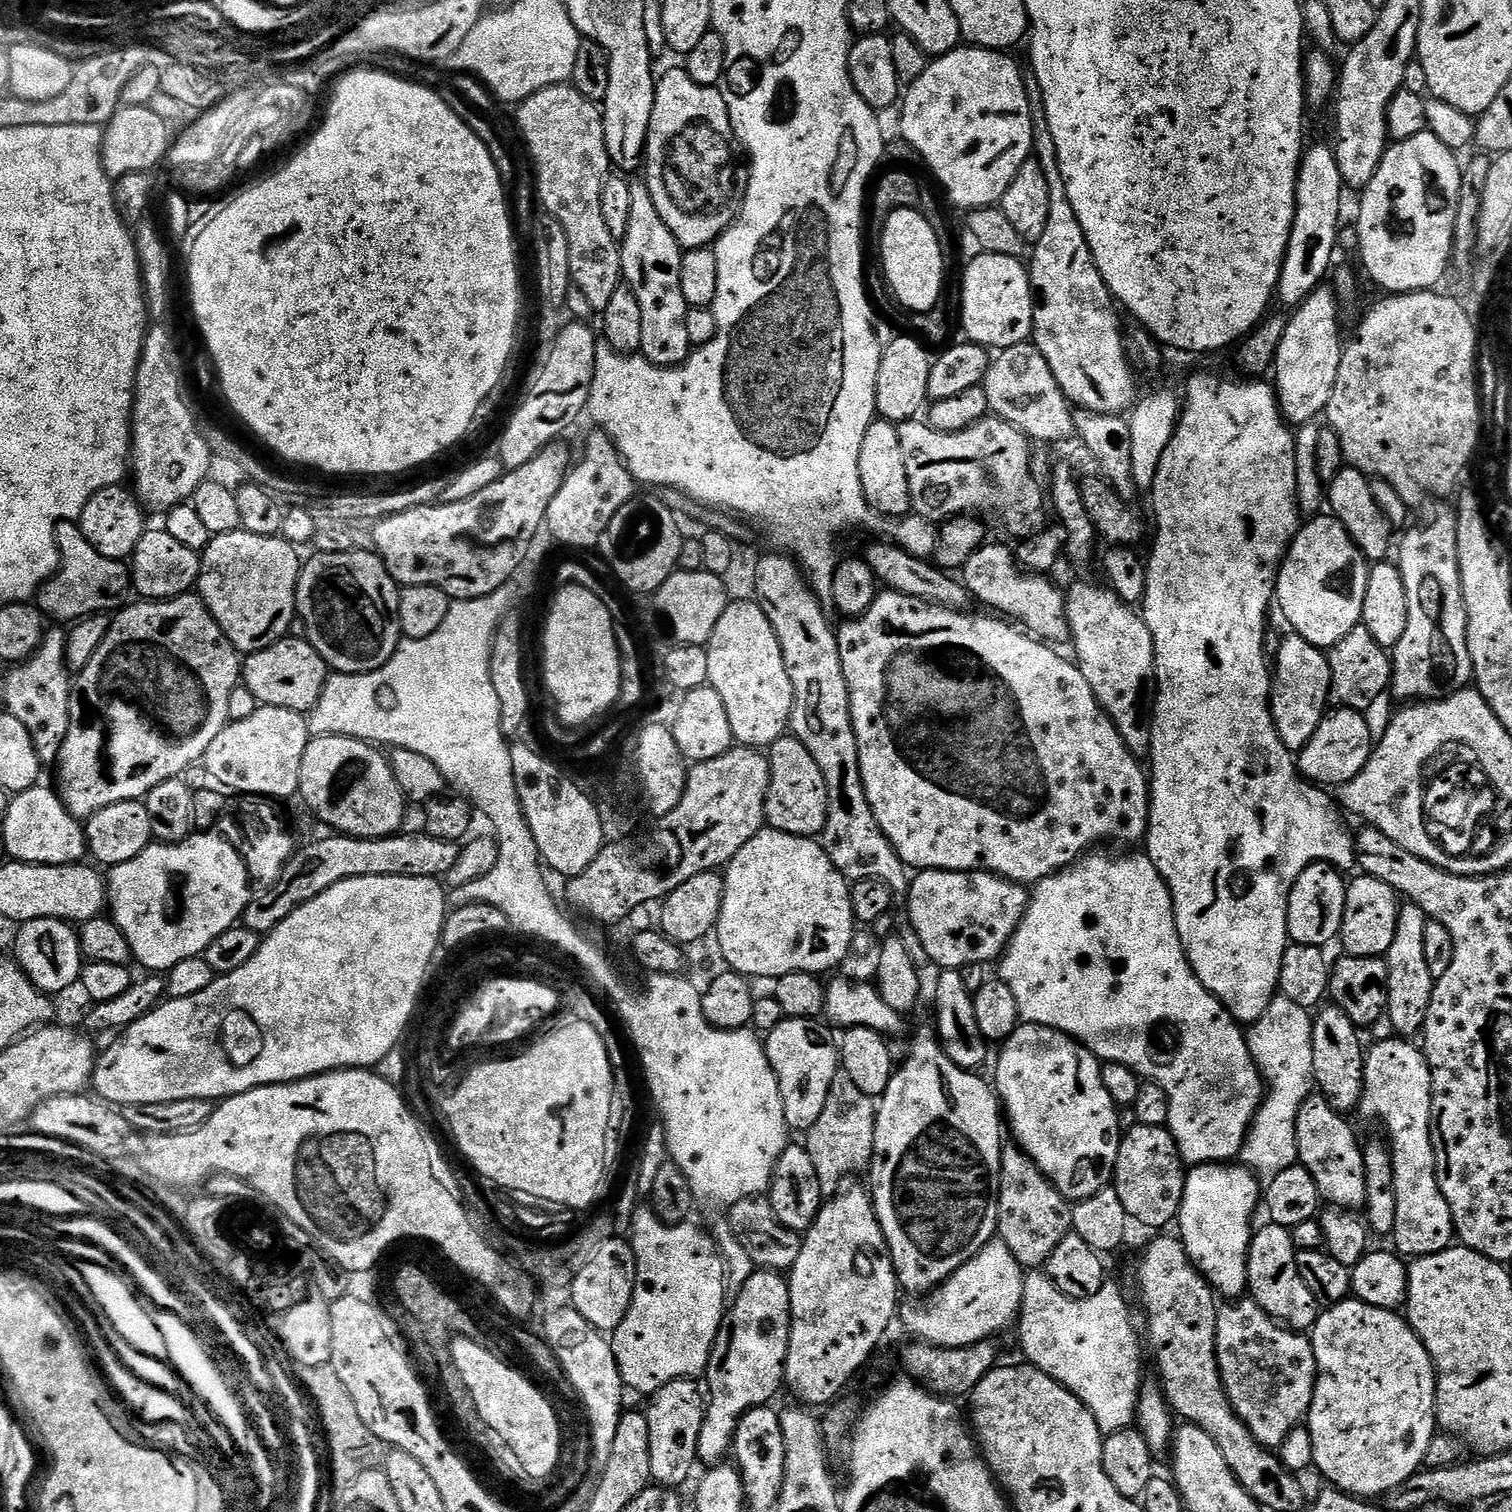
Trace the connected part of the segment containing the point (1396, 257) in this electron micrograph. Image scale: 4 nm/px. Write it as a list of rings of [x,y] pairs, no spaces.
[[[1425,131],[1422,134],[1414,134],[1414,138],[1406,138],[1405,140],[1397,140],[1384,153],[1382,162],[1378,166],[1378,170],[1374,174],[1374,178],[1363,189],[1362,195],[1359,197],[1361,206],[1361,217],[1358,218],[1356,224],[1357,232],[1360,235],[1360,246],[1358,249],[1358,257],[1364,263],[1364,268],[1368,271],[1368,276],[1383,291],[1388,294],[1403,294],[1406,292],[1426,292],[1437,287],[1436,284],[1444,276],[1444,271],[1450,268],[1452,258],[1452,239],[1454,238],[1454,218],[1458,214],[1458,194],[1460,193],[1460,177],[1462,175],[1462,164],[1459,164],[1457,153],[1451,152],[1446,146],[1442,146],[1442,142],[1438,142],[1438,138],[1434,138],[1434,134]]]

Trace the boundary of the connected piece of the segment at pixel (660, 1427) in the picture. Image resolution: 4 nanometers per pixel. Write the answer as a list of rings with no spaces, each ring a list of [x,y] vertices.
[[[695,1379],[675,1380],[651,1393],[652,1400],[646,1407],[648,1429],[650,1430],[650,1468],[652,1480],[661,1488],[679,1489],[692,1476],[692,1467],[698,1464],[698,1434],[702,1430],[706,1411],[706,1396]]]

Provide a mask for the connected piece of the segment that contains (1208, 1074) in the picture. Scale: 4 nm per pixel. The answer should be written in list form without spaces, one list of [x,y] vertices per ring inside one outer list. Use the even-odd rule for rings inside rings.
[[[1096,854],[1085,855],[1077,860],[1072,867],[1065,868],[1063,872],[1056,872],[1035,885],[1026,914],[1022,918],[1018,930],[1012,935],[1012,941],[1008,944],[1008,948],[998,961],[999,979],[1004,980],[1006,986],[1010,986],[1010,991],[1014,993],[1023,1023],[1037,1024],[1064,1032],[1079,1044],[1084,1045],[1085,1048],[1089,1048],[1097,1060],[1126,1066],[1130,1070],[1134,1070],[1137,1076],[1147,1078],[1151,1083],[1162,1086],[1162,1090],[1166,1090],[1166,1098],[1170,1102],[1170,1118],[1166,1127],[1175,1138],[1180,1158],[1185,1165],[1199,1166],[1235,1161],[1240,1155],[1240,1148],[1244,1145],[1245,1138],[1248,1137],[1248,1127],[1252,1124],[1257,1110],[1260,1109],[1266,1091],[1264,1077],[1261,1076],[1260,1068],[1256,1065],[1256,1060],[1248,1049],[1248,1037],[1245,1029],[1230,1015],[1224,1003],[1214,994],[1210,994],[1210,990],[1206,990],[1206,986],[1202,986],[1202,982],[1198,982],[1198,978],[1188,961],[1188,956],[1184,952],[1182,938],[1178,934],[1176,915],[1172,905],[1172,892],[1168,888],[1168,883],[1162,878],[1160,871],[1154,866],[1152,859],[1146,854],[1140,854],[1140,856],[1092,855]],[[1159,1024],[1169,1024],[1170,1027],[1176,1028],[1176,1036],[1180,1039],[1176,1053],[1165,1064],[1159,1064],[1152,1057],[1152,1031]]]

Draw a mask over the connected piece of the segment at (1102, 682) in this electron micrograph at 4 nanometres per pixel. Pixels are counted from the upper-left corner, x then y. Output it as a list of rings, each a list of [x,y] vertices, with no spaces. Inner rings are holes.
[[[1080,580],[1072,589],[1067,589],[1068,630],[1070,645],[1076,651],[1075,663],[1082,678],[1086,678],[1098,706],[1114,722],[1122,742],[1137,758],[1151,753],[1154,738],[1154,706],[1156,705],[1156,651],[1154,638],[1146,626],[1143,615],[1133,605],[1124,603],[1124,599],[1107,583],[1095,584],[1092,580]]]

